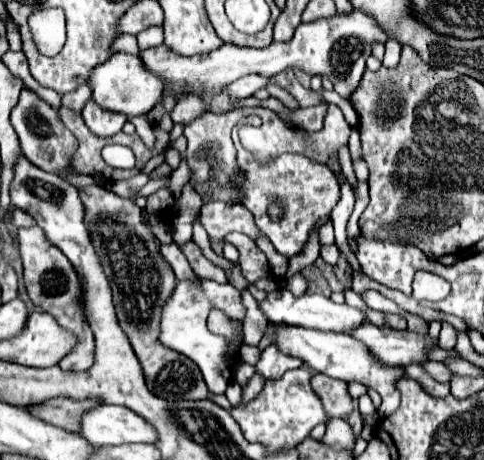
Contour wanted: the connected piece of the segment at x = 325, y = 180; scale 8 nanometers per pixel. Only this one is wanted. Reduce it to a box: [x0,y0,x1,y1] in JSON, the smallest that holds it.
[232,125,340,257]

